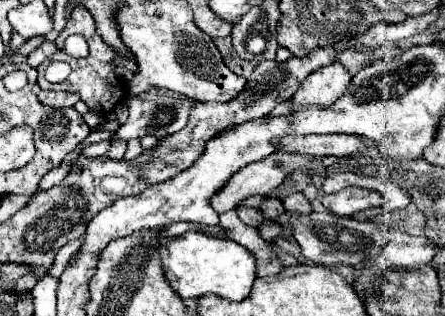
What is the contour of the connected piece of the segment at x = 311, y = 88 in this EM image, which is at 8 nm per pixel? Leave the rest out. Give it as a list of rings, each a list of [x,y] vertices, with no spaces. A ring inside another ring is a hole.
[[[338,61],[320,67],[310,77],[306,77],[302,89],[298,89],[294,95],[294,109],[304,105],[332,105],[344,93],[350,81],[352,75]]]

